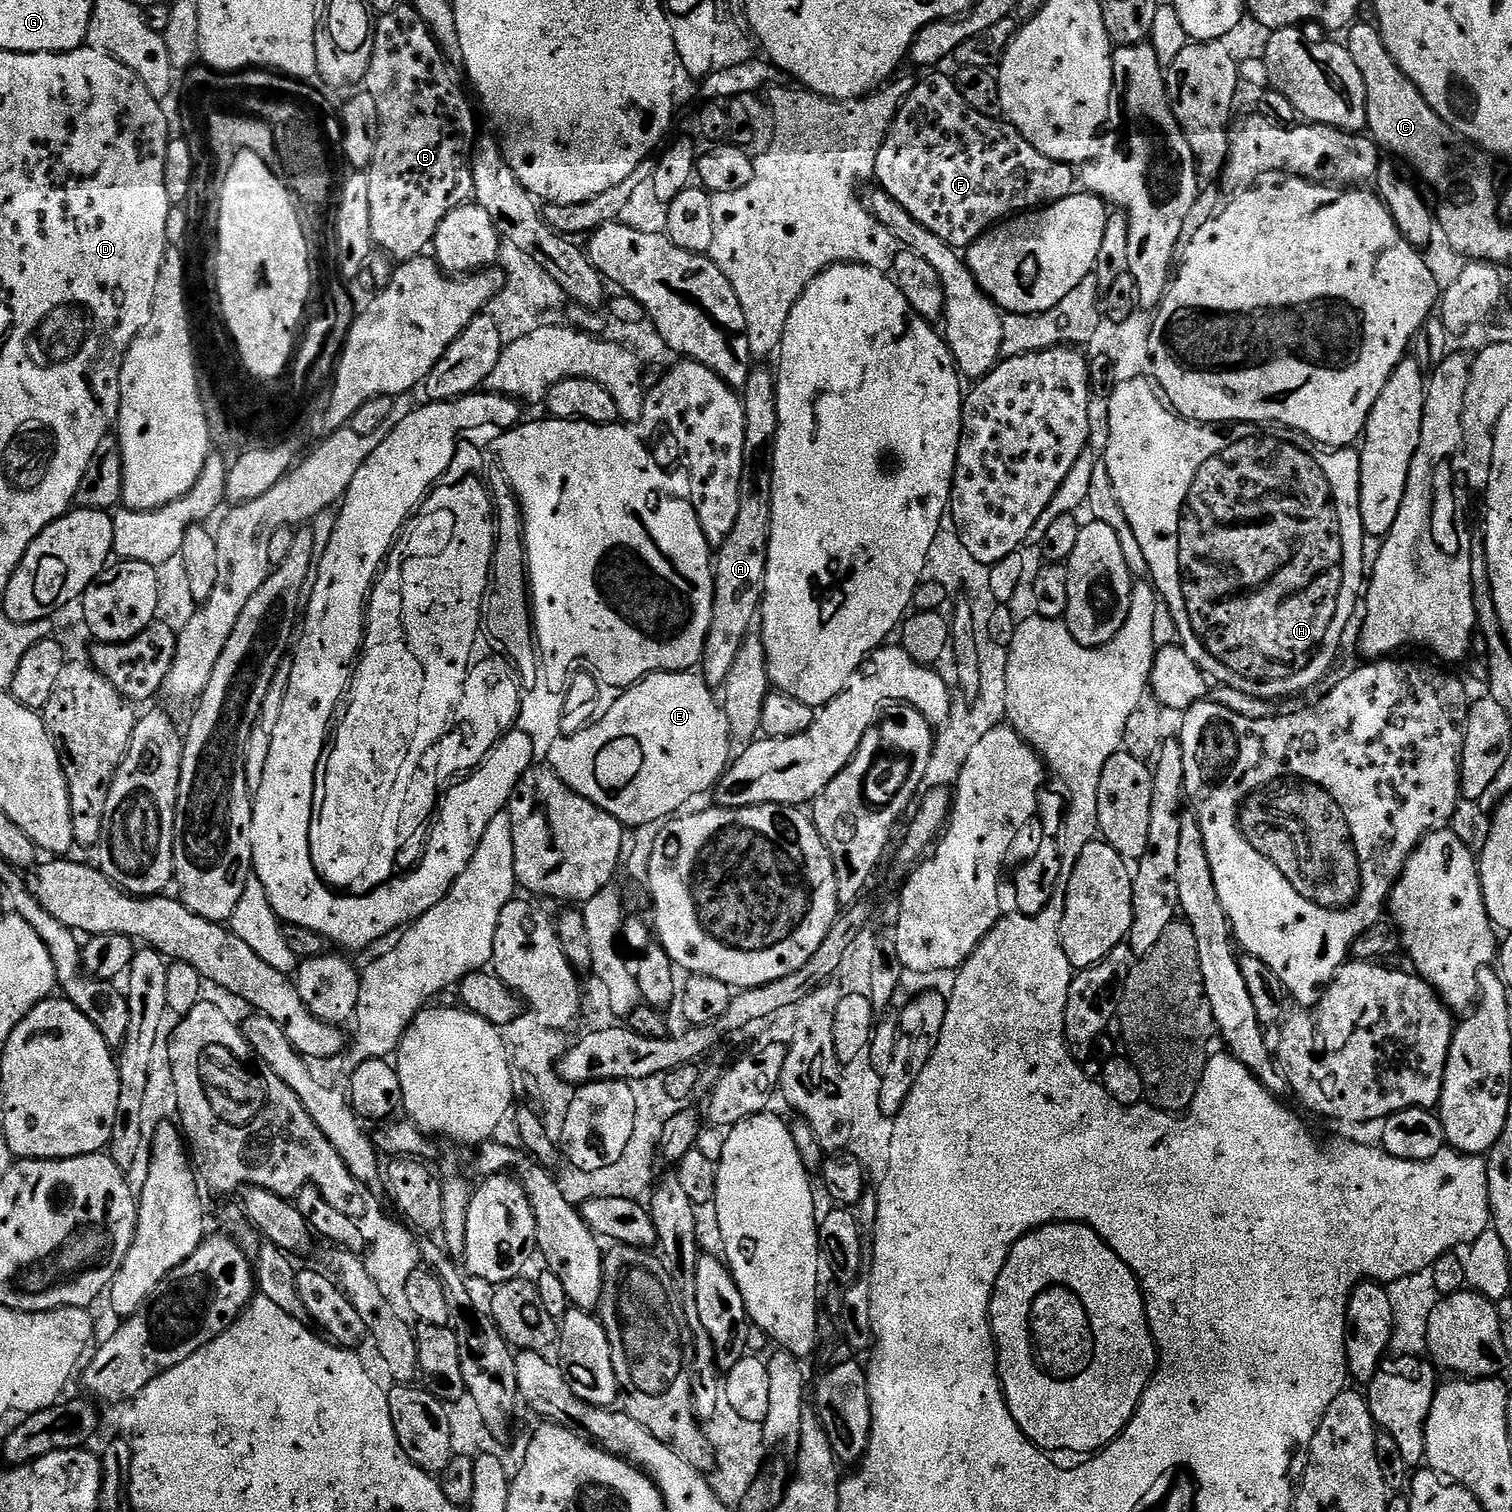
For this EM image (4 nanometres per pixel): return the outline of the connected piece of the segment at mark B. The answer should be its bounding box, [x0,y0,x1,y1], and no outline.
[365,2,472,262]

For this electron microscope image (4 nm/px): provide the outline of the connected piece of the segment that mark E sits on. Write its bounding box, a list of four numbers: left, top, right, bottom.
[547,671,730,829]

